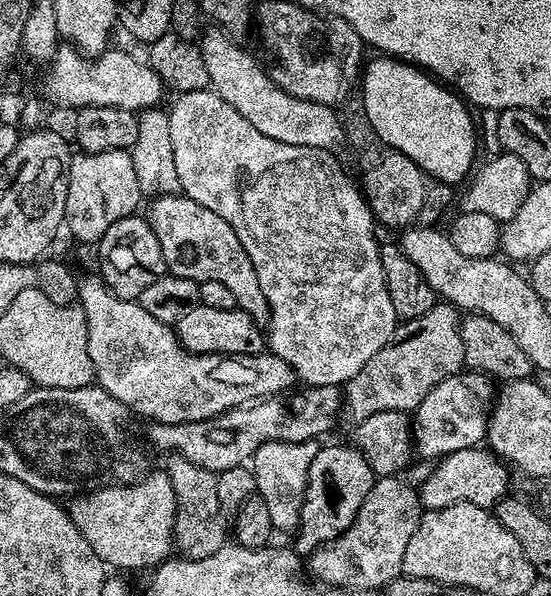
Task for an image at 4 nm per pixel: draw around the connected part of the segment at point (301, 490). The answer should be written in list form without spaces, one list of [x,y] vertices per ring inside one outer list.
[[[316,440],[307,442],[267,442],[256,449],[250,459],[250,469],[256,477],[256,494],[270,512],[273,531],[291,535],[300,526],[302,500],[306,496],[310,464],[322,449]]]

